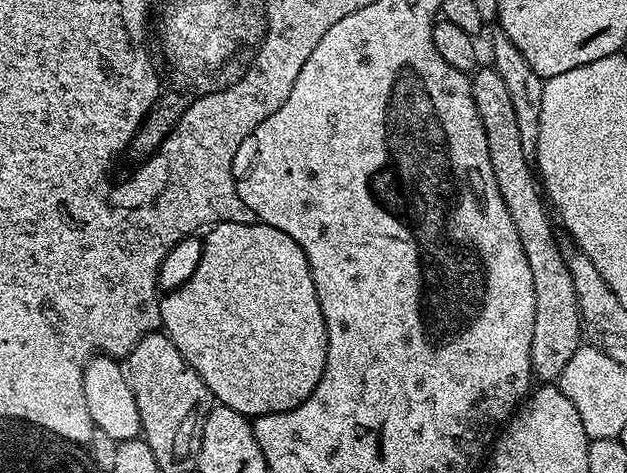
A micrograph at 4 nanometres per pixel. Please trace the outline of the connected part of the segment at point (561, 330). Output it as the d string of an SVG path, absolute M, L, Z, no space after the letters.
M482 66L470 76L470 85L472 98L476 102L476 114L480 114L480 122L484 122L484 138L488 138L488 158L492 158L492 174L496 174L496 186L500 186L500 196L508 206L508 214L512 214L516 234L520 234L520 242L524 246L528 270L532 270L536 322L532 326L530 371L537 379L539 376L539 381L554 382L561 376L564 366L568 366L572 354L576 354L576 350L584 344L576 286L572 286L572 274L568 274L560 240L554 237L555 225L547 201L540 191L535 165L531 157L524 154L516 113L504 86L504 78L500 78L500 74L496 74L492 66Z

